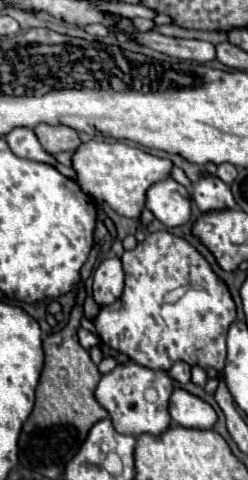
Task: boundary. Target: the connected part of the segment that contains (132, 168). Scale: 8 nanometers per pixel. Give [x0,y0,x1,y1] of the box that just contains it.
[73,139,173,218]

